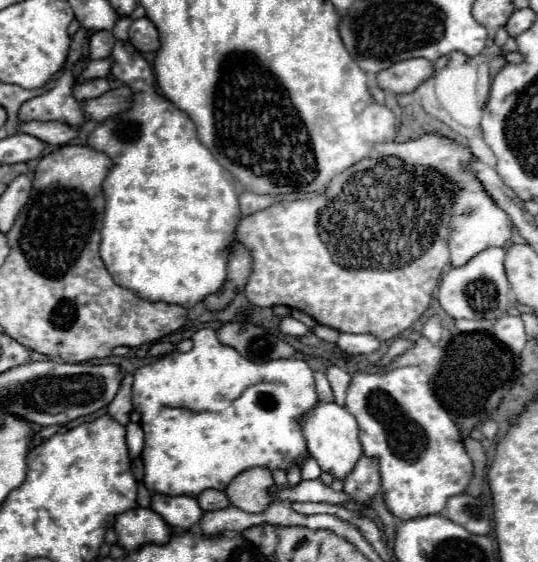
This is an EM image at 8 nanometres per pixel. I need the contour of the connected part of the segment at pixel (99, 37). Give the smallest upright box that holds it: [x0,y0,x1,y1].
[89,32,115,60]

